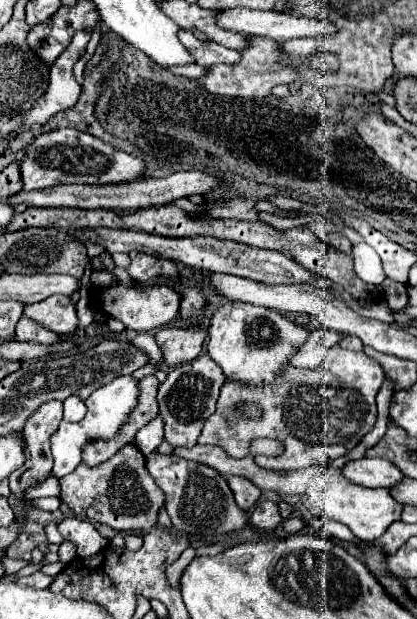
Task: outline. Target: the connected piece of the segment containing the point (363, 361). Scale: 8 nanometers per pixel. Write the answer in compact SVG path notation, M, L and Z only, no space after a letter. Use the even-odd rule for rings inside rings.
M333 345L317 369L289 367L289 371L285 371L285 379L281 379L281 383L275 383L275 385L245 391L245 387L237 387L237 383L225 381L225 385L220 390L215 415L209 417L207 423L203 425L203 431L201 431L197 443L217 445L229 457L245 457L251 453L251 443L255 439L277 439L283 443L285 451L279 457L255 455L253 459L259 467L277 469L277 471L291 471L291 469L303 469L309 465L327 465L333 459L345 457L375 425L375 419L377 419L375 397L379 393L383 379L385 379L383 369L369 355L365 355L363 351L347 351L339 345ZM236 403L239 403L239 407L243 403L257 405L261 409L261 417L253 417L253 419L245 417L239 409L235 409ZM227 413L233 413L233 417L229 417L229 423L233 423L233 427L225 427Z

